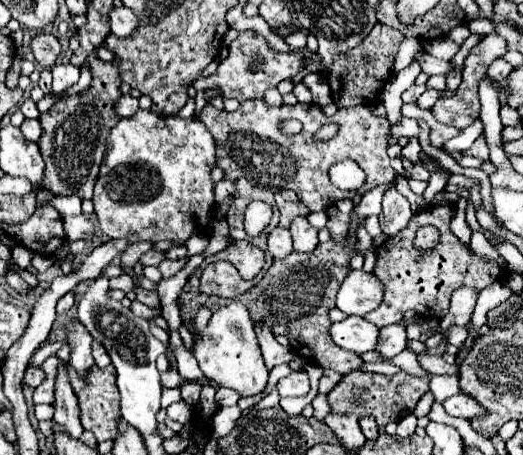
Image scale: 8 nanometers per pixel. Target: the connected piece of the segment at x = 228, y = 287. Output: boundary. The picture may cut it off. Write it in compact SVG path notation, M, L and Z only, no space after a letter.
M218 261L209 264L203 270L201 290L205 294L235 298L235 296L247 292L251 286L255 286L257 280L259 280L259 276L255 280L251 280L251 282L245 282L231 263Z

